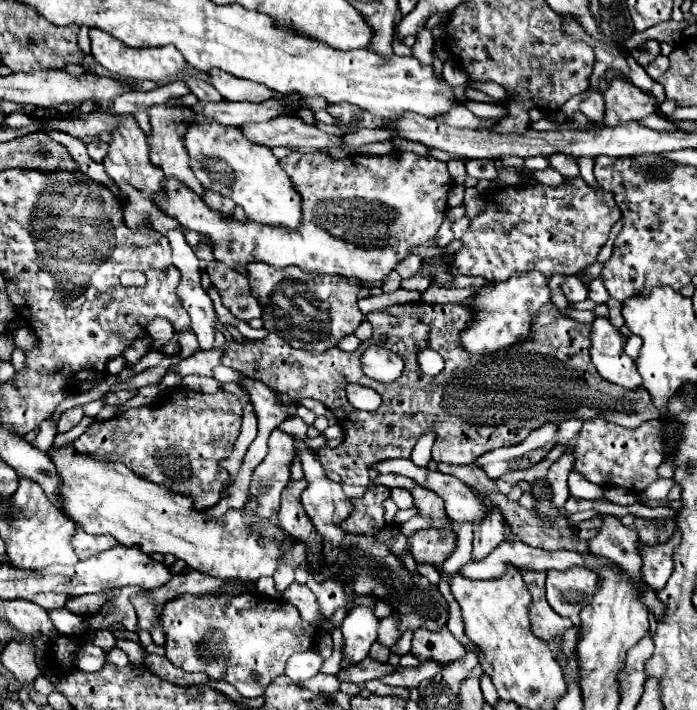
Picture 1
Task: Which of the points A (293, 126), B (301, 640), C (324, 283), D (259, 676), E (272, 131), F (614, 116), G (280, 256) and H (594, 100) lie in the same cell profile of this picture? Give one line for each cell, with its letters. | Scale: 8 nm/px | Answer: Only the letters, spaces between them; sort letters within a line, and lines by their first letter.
A E
B D
C
F
G
H

